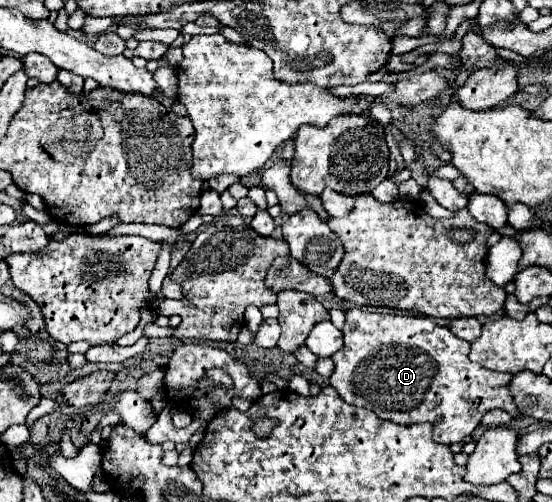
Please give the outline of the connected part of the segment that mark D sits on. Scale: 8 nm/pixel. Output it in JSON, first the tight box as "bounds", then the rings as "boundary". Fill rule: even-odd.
{"bounds":[329,308,519,444],"boundary":[[[351,308],[345,312],[343,324],[345,346],[335,352],[333,362],[335,370],[329,378],[329,384],[339,392],[339,396],[353,406],[369,408],[379,418],[395,422],[395,424],[417,424],[417,422],[431,422],[435,424],[435,440],[441,444],[463,442],[469,438],[475,428],[481,424],[485,412],[493,408],[507,410],[509,414],[517,416],[519,410],[507,390],[511,374],[491,372],[479,368],[479,364],[469,360],[469,342],[459,340],[449,328],[439,326],[433,318],[427,316],[397,316],[397,314],[373,314],[361,308]]]}

